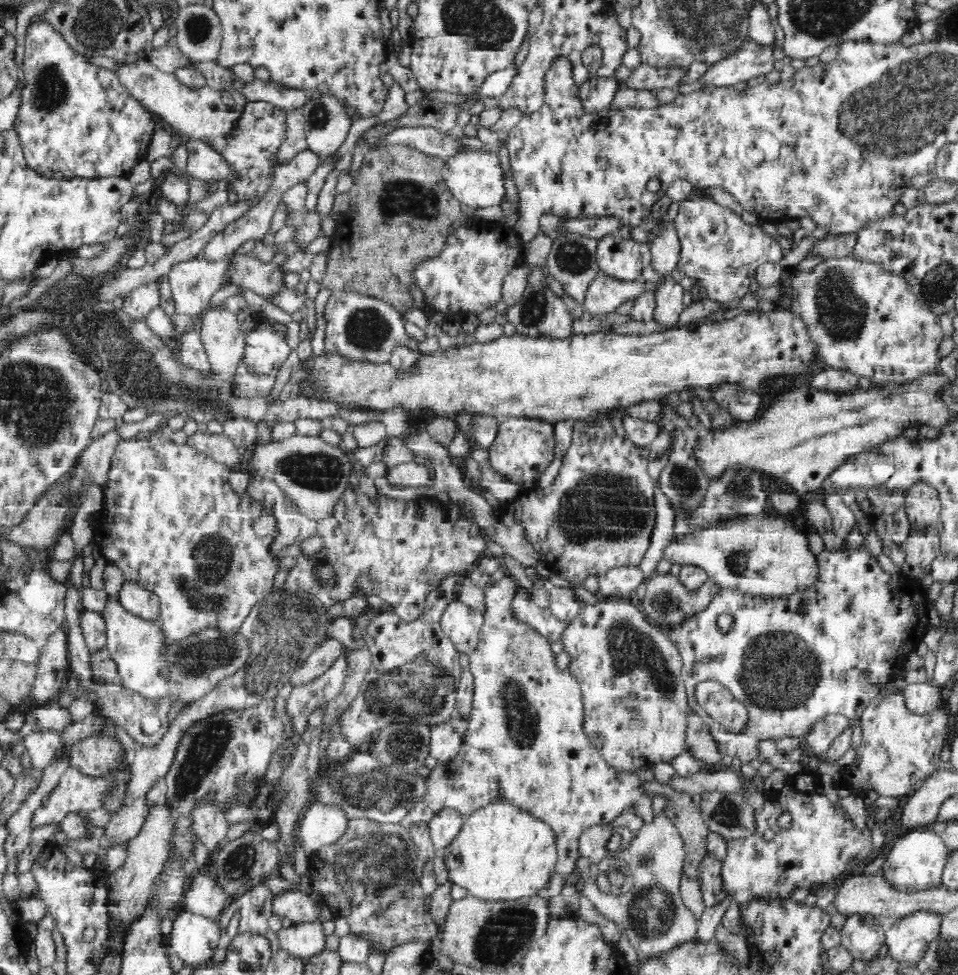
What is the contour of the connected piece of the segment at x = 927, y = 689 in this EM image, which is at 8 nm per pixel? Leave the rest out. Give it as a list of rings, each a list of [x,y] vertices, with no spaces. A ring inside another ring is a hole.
[[[932,682],[907,684],[903,690],[906,708],[919,715],[930,714],[942,706],[942,693],[942,688]]]

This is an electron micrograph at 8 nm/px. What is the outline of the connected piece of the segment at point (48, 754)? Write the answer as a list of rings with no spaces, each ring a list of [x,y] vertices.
[[[44,727],[34,730],[33,734],[24,738],[25,750],[31,758],[32,766],[41,771],[52,764],[51,758],[60,744],[60,734]]]

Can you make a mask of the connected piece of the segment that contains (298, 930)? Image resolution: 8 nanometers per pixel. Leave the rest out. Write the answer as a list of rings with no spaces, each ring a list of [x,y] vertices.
[[[320,921],[298,923],[286,929],[282,928],[277,937],[281,948],[296,958],[312,958],[320,954],[326,944],[323,924]]]

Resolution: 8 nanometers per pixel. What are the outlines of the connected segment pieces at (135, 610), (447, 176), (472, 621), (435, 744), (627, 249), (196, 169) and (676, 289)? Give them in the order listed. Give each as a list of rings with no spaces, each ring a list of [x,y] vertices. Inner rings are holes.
[[[126,581],[119,592],[118,601],[128,612],[146,620],[160,617],[160,597],[138,583]]]
[[[495,150],[458,151],[443,161],[441,178],[454,198],[474,208],[502,204],[505,199],[504,172]]]
[[[454,598],[442,611],[440,624],[460,656],[464,653],[469,656],[476,651],[480,642],[480,630],[484,624],[482,613],[472,610],[460,599]]]
[[[438,723],[431,727],[429,754],[443,767],[461,748],[462,736],[454,731],[451,723]]]
[[[619,233],[598,239],[599,272],[620,282],[641,280],[640,245],[633,239],[622,238]]]
[[[185,141],[188,155],[186,158],[187,172],[202,180],[230,181],[240,180],[240,174],[231,168],[220,150],[200,141]]]
[[[665,280],[654,291],[656,291],[654,320],[668,328],[678,320],[680,313],[685,309],[682,301],[684,288],[676,280]]]

